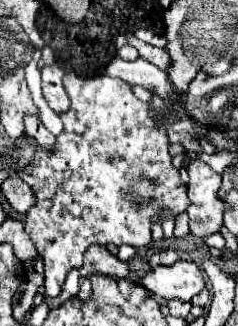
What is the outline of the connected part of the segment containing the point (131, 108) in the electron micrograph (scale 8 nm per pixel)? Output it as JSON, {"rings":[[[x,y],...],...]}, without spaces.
{"rings":[[[67,73],[63,77],[63,85],[71,99],[71,109],[61,115],[65,125],[63,133],[49,149],[37,145],[31,165],[23,165],[17,173],[17,177],[23,179],[37,195],[37,203],[25,215],[25,229],[45,263],[47,297],[61,295],[67,271],[71,267],[81,267],[87,245],[127,243],[133,247],[145,247],[151,243],[153,223],[161,223],[163,215],[171,215],[175,219],[187,211],[187,205],[191,205],[187,187],[181,181],[179,171],[173,167],[167,133],[159,129],[151,115],[151,105],[139,101],[129,83],[107,75],[83,79],[75,73]]]}

